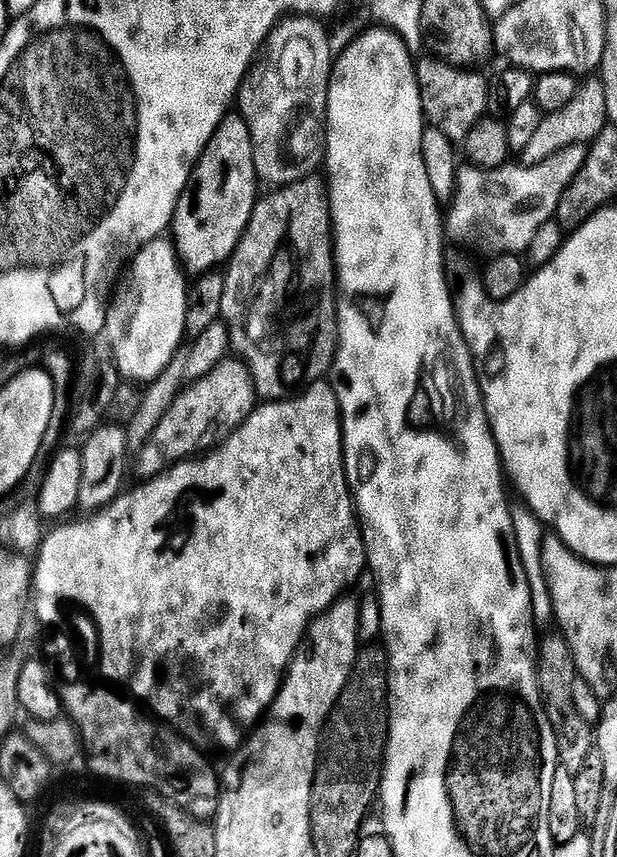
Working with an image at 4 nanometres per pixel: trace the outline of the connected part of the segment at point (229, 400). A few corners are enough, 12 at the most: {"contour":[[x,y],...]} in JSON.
{"contour":[[225,358],[178,393],[136,460],[143,478],[223,444],[257,404]]}

